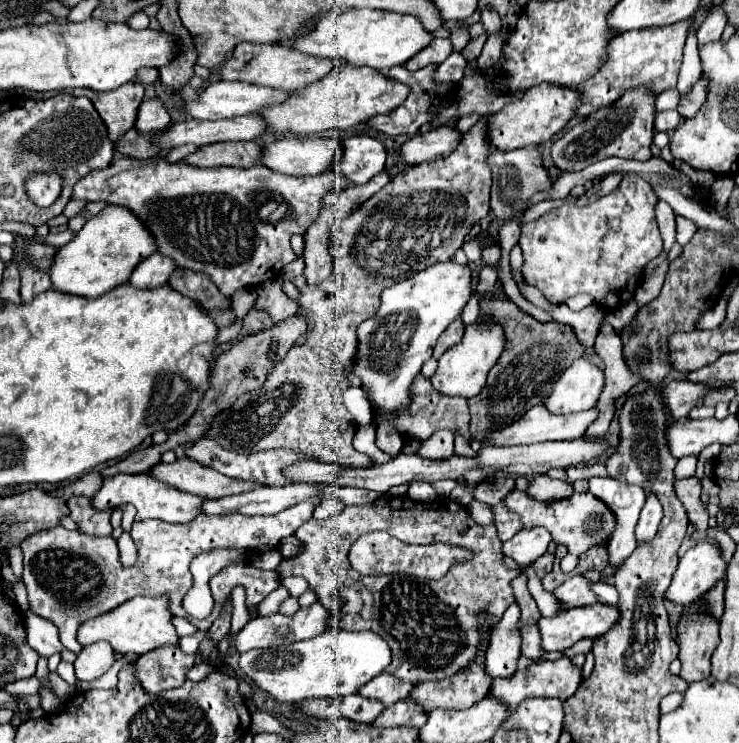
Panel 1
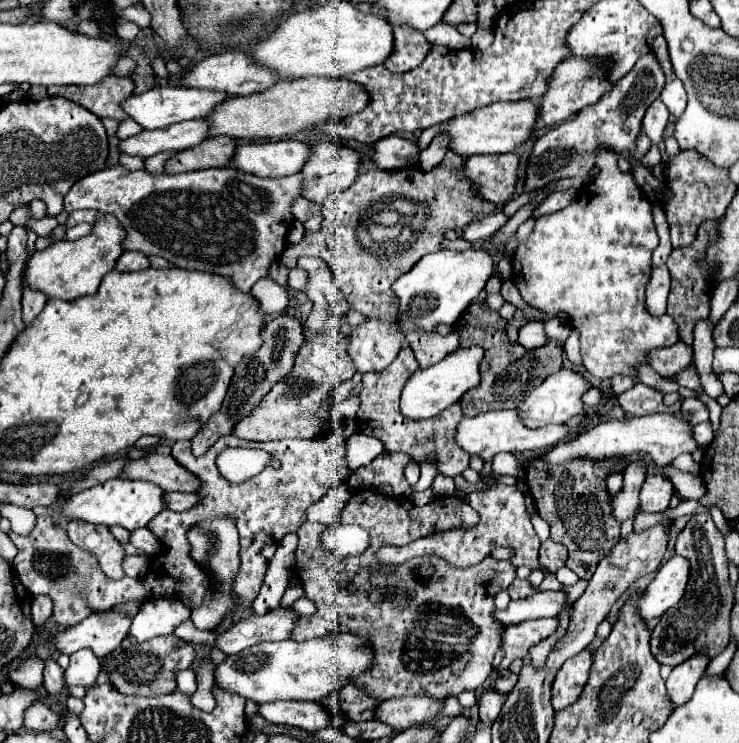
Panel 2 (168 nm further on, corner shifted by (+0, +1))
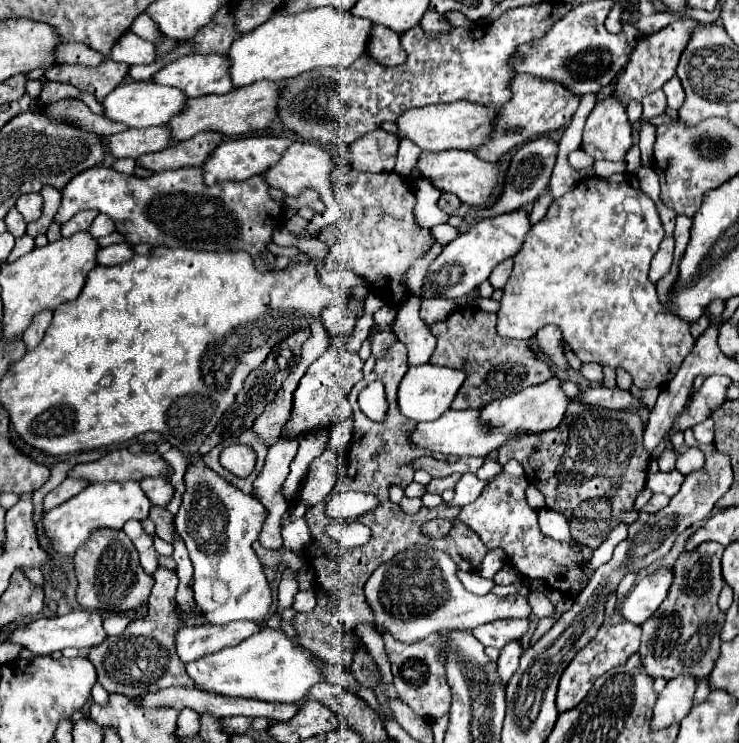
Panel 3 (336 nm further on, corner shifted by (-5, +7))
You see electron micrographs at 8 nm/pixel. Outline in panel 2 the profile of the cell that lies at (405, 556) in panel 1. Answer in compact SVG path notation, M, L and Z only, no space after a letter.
M496 485L492 489L484 489L484 491L472 491L468 495L468 503L478 511L480 521L478 525L470 527L470 529L448 529L448 531L438 531L428 535L426 539L418 539L412 541L408 545L402 547L384 547L378 557L388 563L388 565L398 565L404 563L408 559L414 557L424 557L424 555L438 555L444 557L450 565L454 567L470 567L476 561L484 559L492 549L496 547L508 547L514 551L510 563L514 567L526 565L530 569L540 569L538 563L538 549L540 549L540 539L530 523L530 517L526 513L526 505L524 505L524 495L516 489L516 487L508 487L508 485Z

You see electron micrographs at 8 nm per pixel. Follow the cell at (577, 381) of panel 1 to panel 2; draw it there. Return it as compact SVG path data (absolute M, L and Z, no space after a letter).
M560 369L558 373L546 377L546 381L542 385L538 385L530 395L526 395L526 401L522 401L522 405L518 405L518 413L522 417L522 423L528 427L528 429L538 429L538 427L544 427L544 425L550 425L550 423L566 423L570 417L576 417L584 403L582 403L582 395L590 389L592 385L576 371L572 369Z

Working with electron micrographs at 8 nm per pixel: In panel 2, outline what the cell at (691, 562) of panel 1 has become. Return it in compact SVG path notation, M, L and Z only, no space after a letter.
M674 555L670 557L654 575L654 579L646 585L640 601L638 601L638 615L644 621L658 619L662 613L666 613L670 607L674 607L682 595L684 587L688 583L690 563Z

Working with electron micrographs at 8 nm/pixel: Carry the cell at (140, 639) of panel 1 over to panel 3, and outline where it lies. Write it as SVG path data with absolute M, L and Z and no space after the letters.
M71 611L67 615L61 617L41 617L25 627L17 627L13 631L11 643L19 643L25 649L29 649L33 655L51 655L53 651L63 651L67 647L75 647L81 651L93 649L99 643L103 643L107 639L107 633L103 629L103 619L97 611Z

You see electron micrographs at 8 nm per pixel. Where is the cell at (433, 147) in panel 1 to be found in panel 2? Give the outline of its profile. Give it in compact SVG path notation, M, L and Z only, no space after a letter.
M390 135L384 137L382 141L374 143L372 149L372 161L376 163L376 167L390 171L390 169L402 169L408 165L408 157L420 153L420 149L416 147L414 141Z

